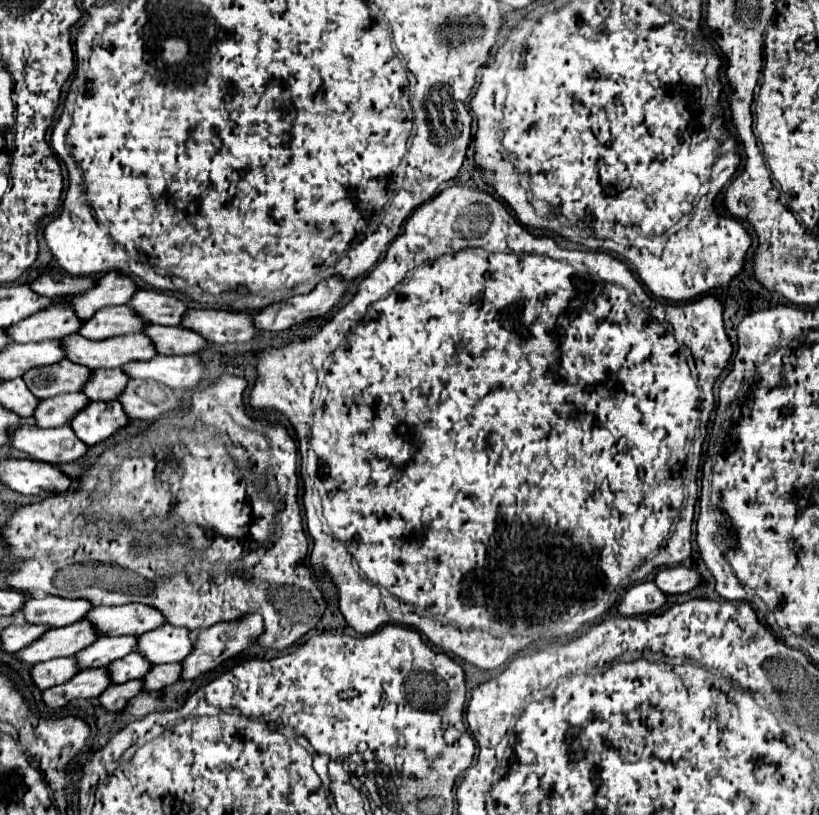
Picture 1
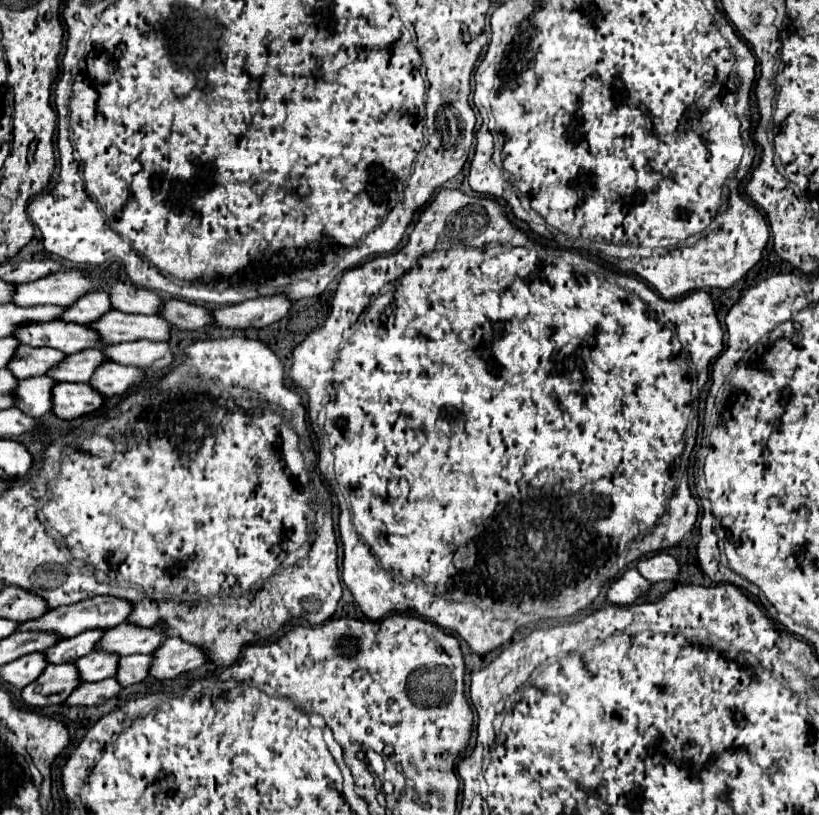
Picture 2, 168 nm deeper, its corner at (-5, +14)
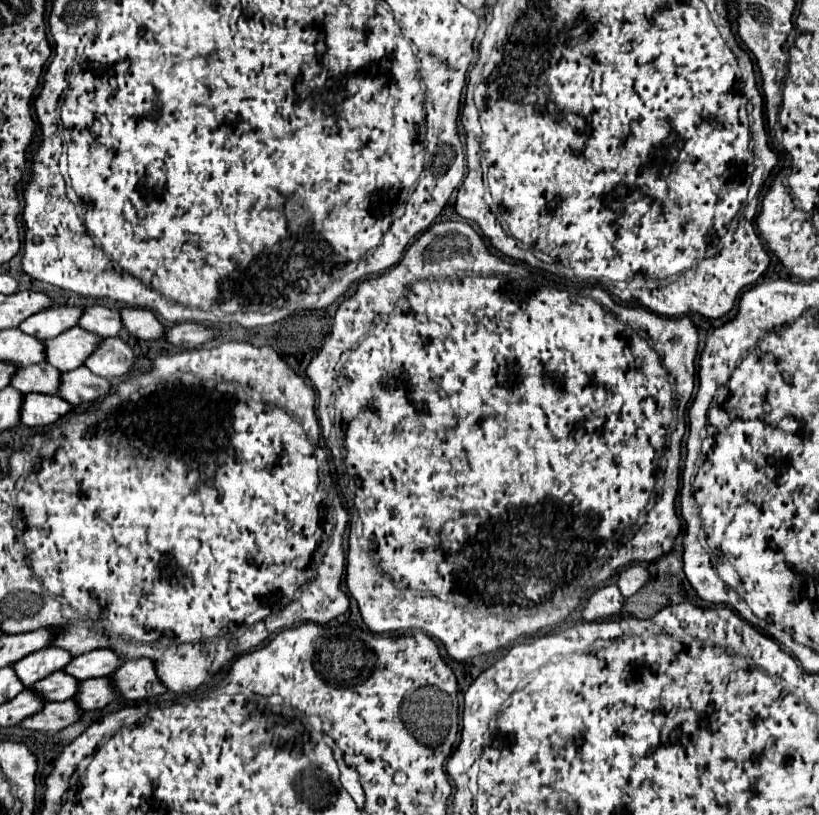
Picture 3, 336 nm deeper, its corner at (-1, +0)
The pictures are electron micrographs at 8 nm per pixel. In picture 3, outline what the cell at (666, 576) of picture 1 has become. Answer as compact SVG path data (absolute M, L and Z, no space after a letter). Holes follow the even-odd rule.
M630 566L630 568L622 570L622 574L618 578L618 588L628 598L628 596L636 594L648 582L650 582L650 572L646 568L642 568L642 566Z

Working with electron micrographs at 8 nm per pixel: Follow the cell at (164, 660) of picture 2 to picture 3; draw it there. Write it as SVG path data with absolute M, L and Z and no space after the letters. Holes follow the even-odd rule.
M150 658L126 660L122 668L118 668L110 676L114 678L118 692L126 700L142 700L142 698L150 698L166 692L162 682L158 682L156 666L154 662L150 662Z

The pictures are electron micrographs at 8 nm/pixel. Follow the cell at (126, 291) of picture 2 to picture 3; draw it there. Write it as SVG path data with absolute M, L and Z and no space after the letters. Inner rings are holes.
M90 306L82 314L78 326L84 328L84 330L90 330L90 332L96 332L104 338L118 336L122 332L120 310L112 310L112 308L106 308L106 306Z

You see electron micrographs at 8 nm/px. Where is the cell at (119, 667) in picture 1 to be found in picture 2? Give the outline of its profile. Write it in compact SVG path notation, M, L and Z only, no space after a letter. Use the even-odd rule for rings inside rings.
M90 652L74 662L74 666L78 668L78 678L82 682L98 682L114 676L116 664L118 658L110 656L108 652Z

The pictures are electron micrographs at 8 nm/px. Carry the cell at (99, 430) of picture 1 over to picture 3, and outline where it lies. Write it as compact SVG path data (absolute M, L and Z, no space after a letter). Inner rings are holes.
M26 394L22 404L22 424L26 426L52 426L56 420L72 412L64 398L48 396L48 394Z

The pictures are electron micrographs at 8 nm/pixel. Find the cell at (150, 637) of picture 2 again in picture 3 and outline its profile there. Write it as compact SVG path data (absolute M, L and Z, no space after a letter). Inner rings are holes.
M92 650L88 654L76 656L70 666L64 668L64 672L72 674L78 680L88 680L88 678L100 678L100 676L110 676L118 666L122 666L124 658L118 658L114 650Z

